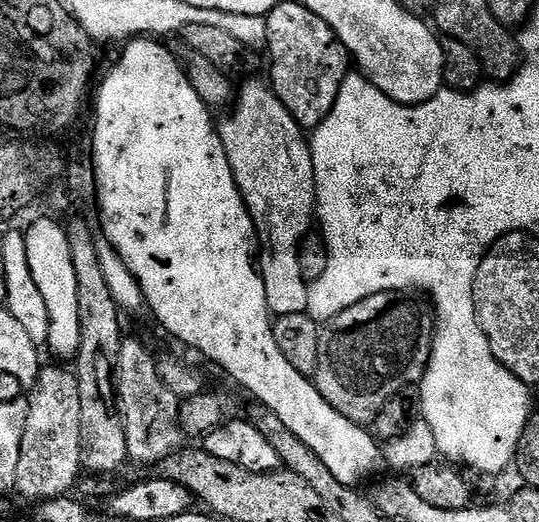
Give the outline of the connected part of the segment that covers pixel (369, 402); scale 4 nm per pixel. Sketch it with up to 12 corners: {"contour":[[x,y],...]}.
{"contour":[[371,295],[322,328],[316,387],[368,426],[416,386],[435,314]]}

